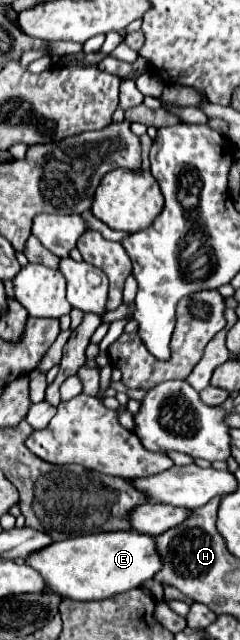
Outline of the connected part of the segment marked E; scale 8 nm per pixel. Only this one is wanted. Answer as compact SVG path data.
M110 531L70 537L34 553L26 563L44 577L48 591L80 601L100 601L126 593L134 587L142 587L162 569L162 557L158 555L154 537L138 531Z

